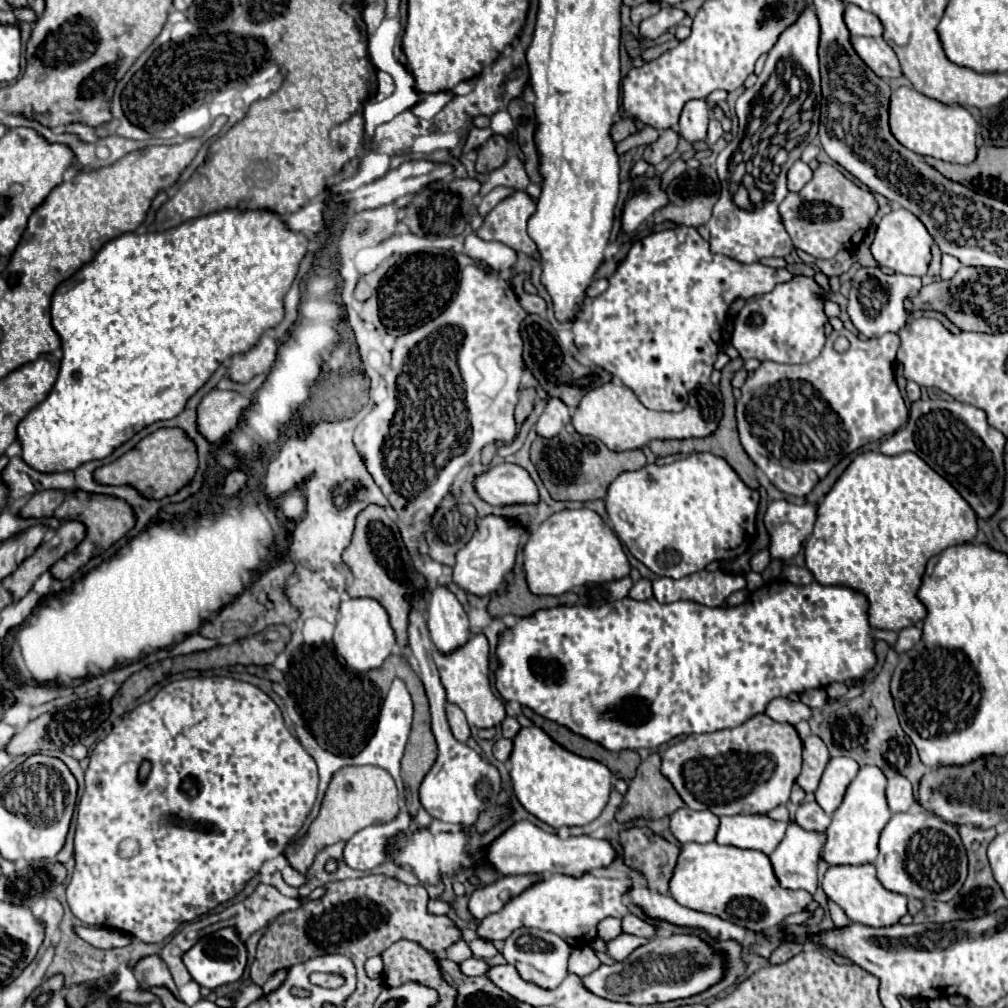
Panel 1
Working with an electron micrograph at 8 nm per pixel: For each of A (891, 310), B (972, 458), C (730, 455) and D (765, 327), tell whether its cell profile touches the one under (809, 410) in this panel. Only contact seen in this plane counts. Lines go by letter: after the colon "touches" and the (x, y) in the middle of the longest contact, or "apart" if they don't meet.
A: touches (883, 334)
B: touches (898, 429)
C: touches (750, 457)
D: touches (798, 363)

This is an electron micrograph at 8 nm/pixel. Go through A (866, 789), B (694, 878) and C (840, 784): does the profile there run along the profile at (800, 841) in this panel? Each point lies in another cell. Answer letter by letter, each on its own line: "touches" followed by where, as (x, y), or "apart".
A: touches (823, 844)
B: touches (779, 882)
C: apart

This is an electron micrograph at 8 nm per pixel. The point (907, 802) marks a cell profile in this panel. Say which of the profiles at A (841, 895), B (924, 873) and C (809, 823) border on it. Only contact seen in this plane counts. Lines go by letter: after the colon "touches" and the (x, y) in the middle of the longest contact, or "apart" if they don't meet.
A: apart
B: touches (903, 811)
C: apart

